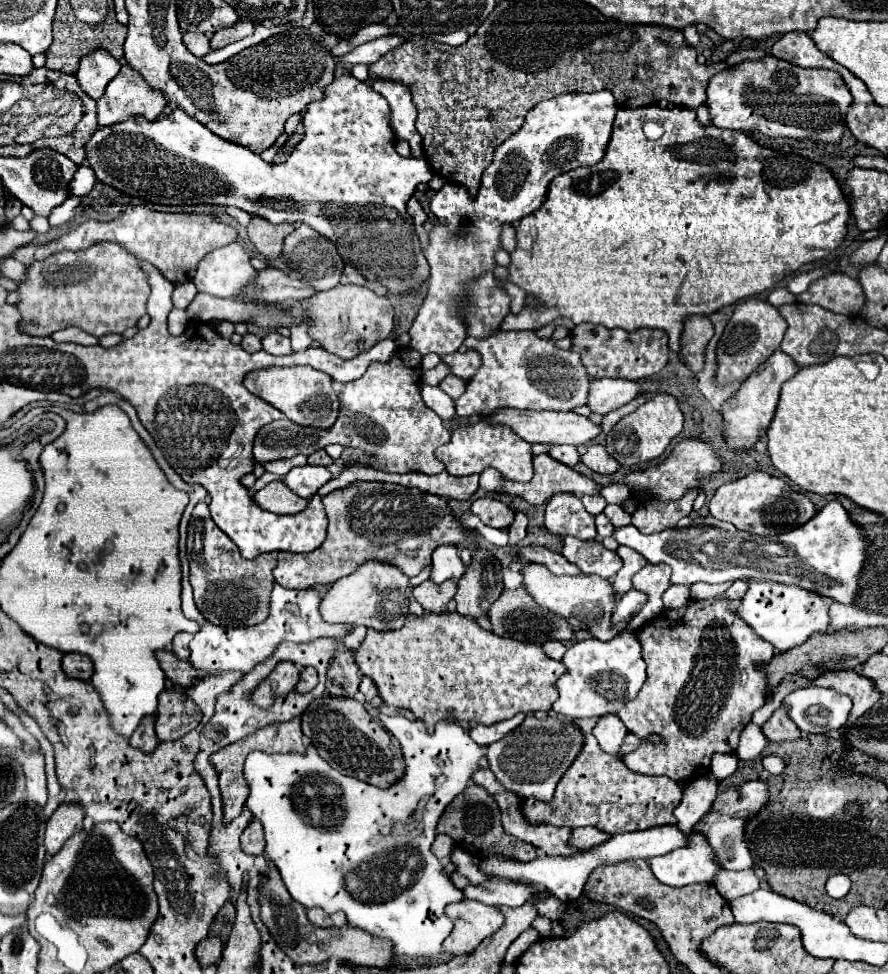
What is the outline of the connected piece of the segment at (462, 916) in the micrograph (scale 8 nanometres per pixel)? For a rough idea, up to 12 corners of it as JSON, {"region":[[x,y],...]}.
{"region":[[461,900],[443,952],[469,956],[503,924],[499,908]]}

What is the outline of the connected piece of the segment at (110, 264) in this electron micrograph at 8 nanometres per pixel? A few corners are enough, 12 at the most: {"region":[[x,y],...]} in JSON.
{"region":[[63,250],[17,282],[19,332],[101,338],[145,314],[139,260]]}

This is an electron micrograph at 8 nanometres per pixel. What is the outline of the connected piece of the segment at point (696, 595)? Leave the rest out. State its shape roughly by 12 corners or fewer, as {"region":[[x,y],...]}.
{"region":[[731,582],[690,586],[693,600],[715,598],[725,593]]}

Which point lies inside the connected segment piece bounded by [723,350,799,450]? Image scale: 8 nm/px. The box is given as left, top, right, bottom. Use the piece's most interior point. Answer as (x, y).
(748, 413)

